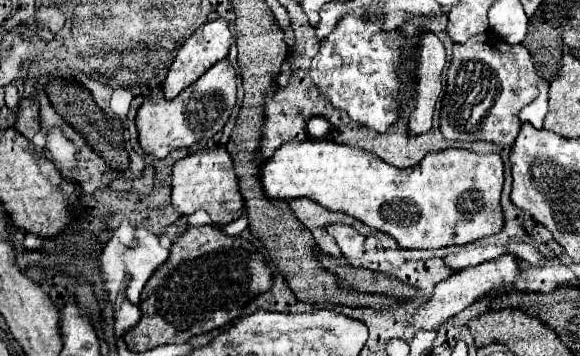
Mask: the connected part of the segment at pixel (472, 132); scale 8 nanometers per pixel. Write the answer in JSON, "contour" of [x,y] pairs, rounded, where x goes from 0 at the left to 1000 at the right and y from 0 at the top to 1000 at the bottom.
{"contour":[[[850,87],[812,104],[805,121],[781,126],[771,250],[760,278],[757,368],[774,396],[840,396],[884,413],[895,368],[895,312],[926,272],[926,199],[902,126],[871,126]]]}

